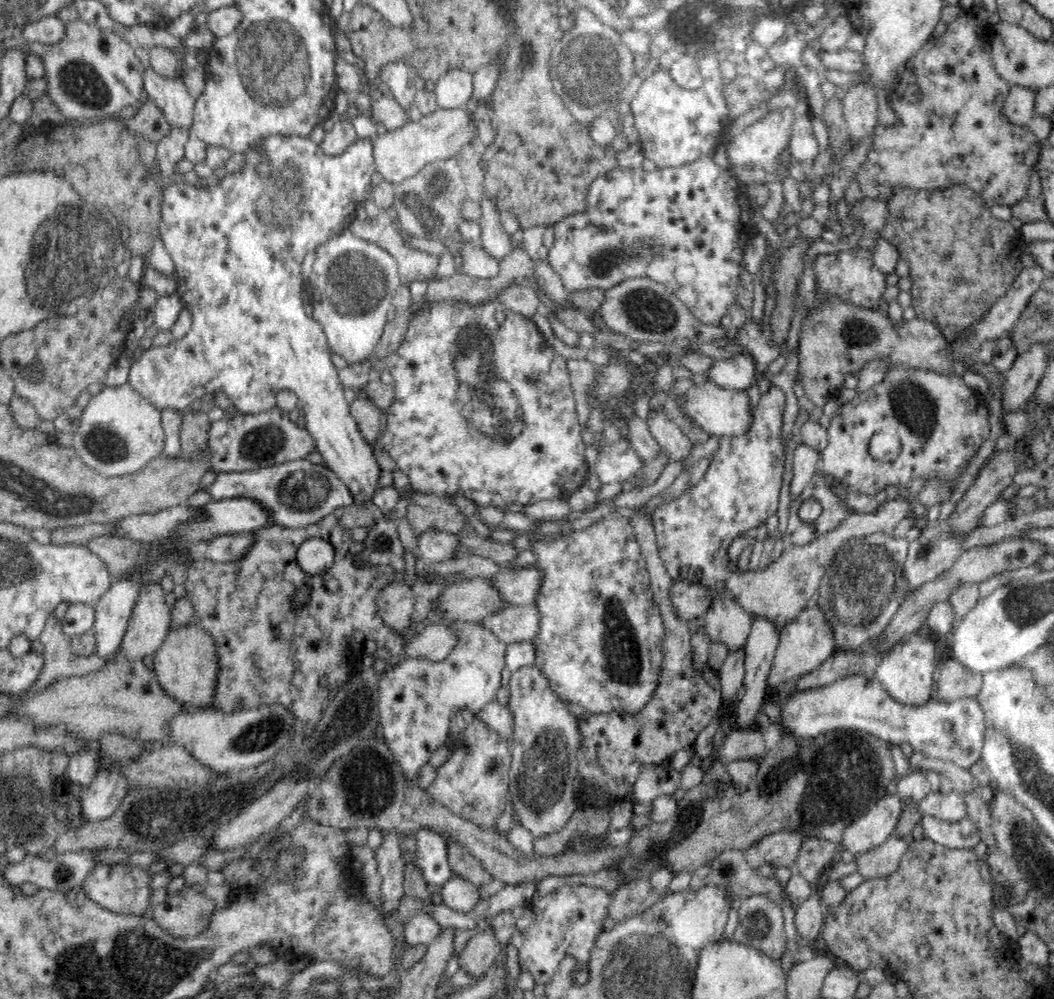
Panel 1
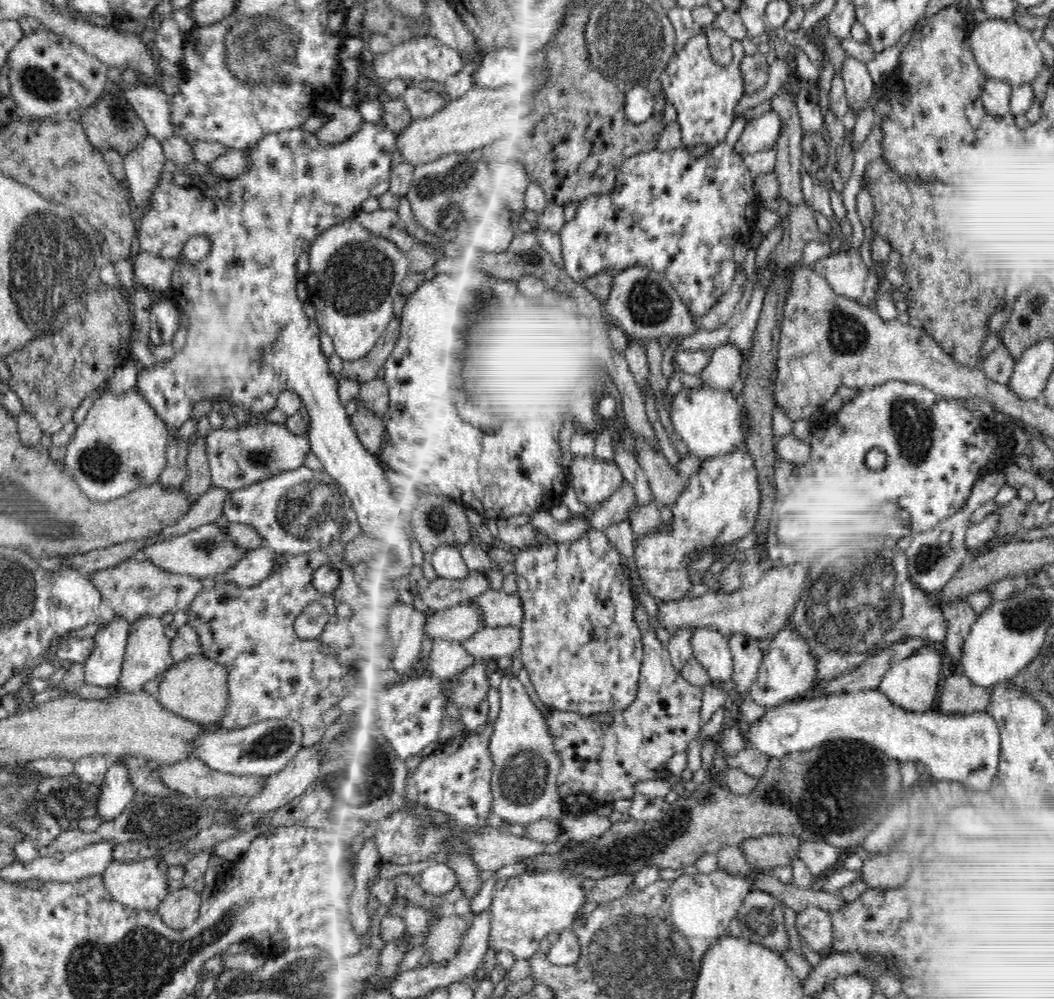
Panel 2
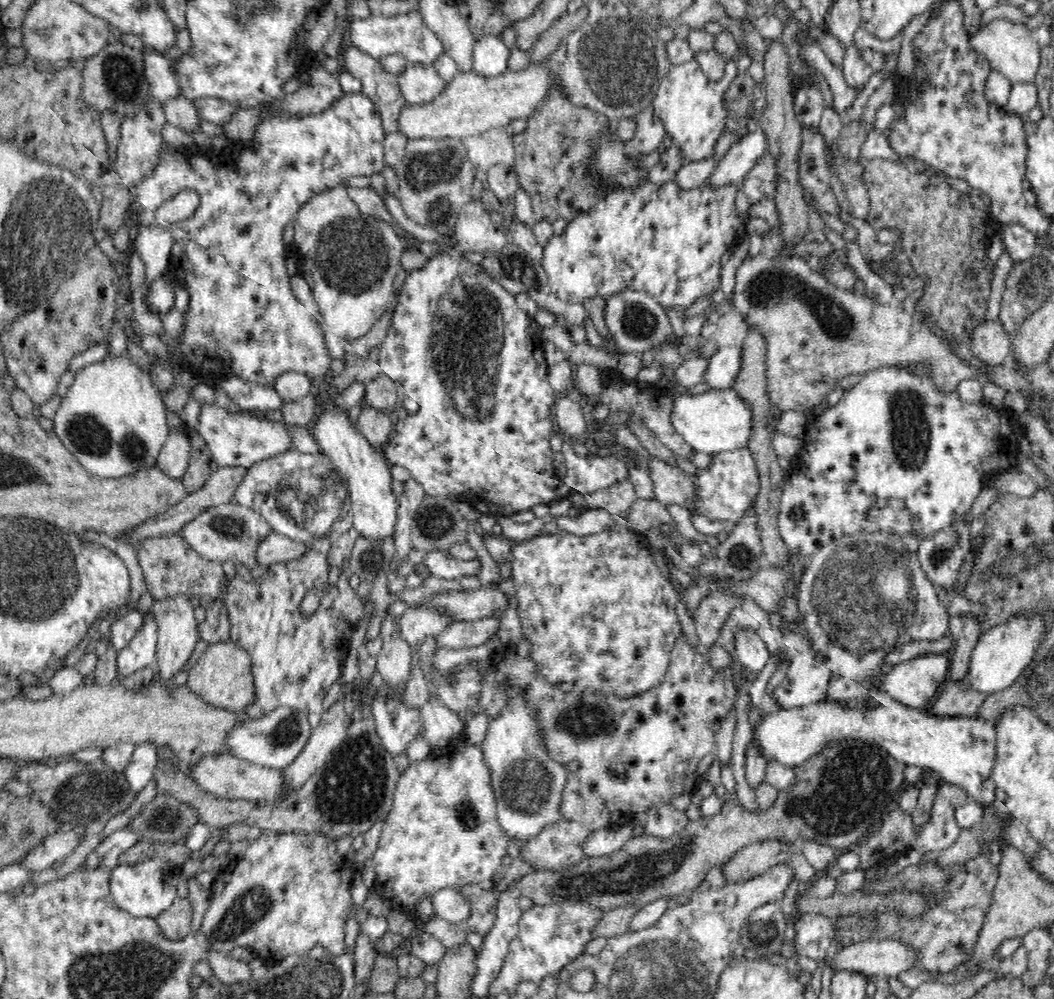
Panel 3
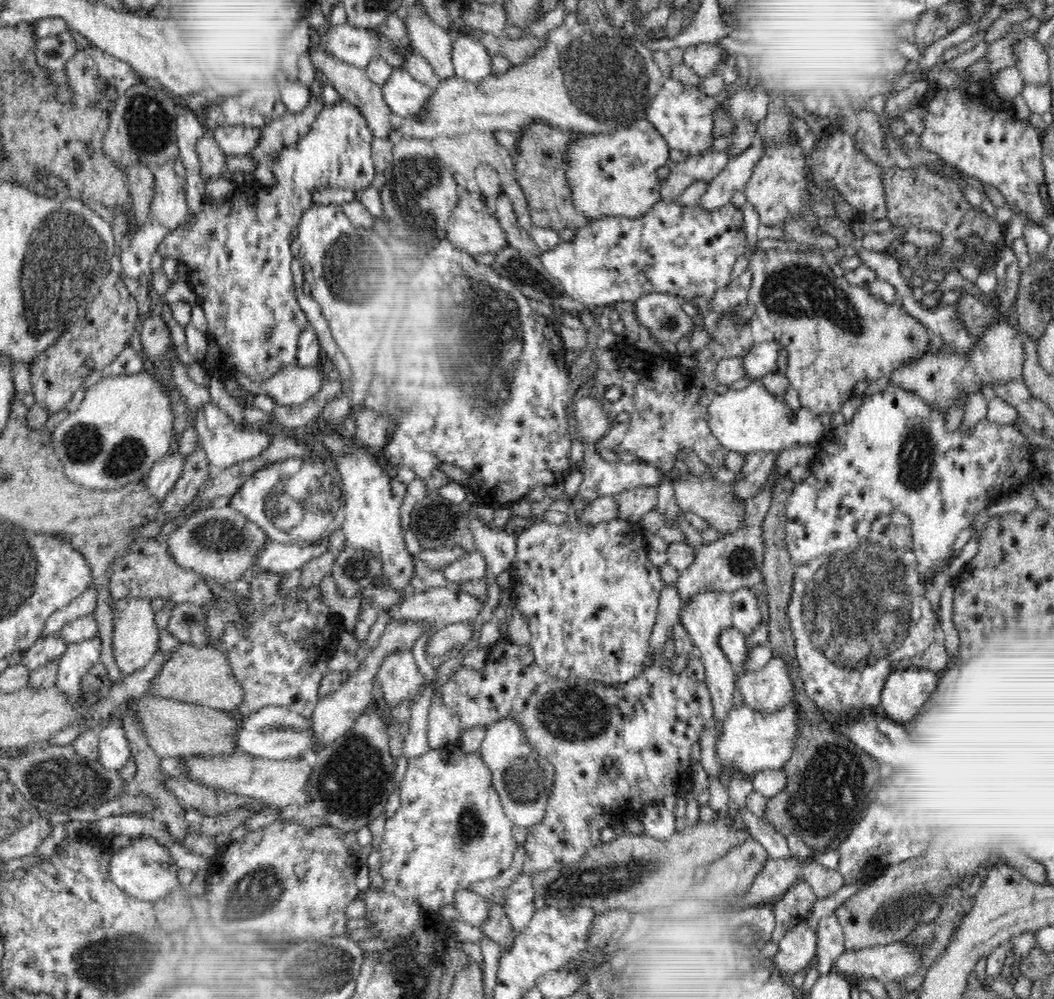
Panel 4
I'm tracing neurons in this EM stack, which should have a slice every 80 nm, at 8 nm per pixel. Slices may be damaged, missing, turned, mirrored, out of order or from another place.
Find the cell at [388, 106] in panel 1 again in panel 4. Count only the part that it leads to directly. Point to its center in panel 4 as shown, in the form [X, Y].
[406, 97]

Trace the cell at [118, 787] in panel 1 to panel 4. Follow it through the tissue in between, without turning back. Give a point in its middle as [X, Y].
[113, 750]

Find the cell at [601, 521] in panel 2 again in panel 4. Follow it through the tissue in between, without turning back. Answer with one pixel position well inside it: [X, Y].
[635, 503]

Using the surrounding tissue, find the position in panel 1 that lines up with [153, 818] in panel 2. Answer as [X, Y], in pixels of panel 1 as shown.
[151, 817]

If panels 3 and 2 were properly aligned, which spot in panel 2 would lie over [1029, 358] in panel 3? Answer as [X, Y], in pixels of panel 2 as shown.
[1037, 380]

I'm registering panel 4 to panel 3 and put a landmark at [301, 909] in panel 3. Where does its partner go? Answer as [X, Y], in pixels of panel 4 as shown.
[307, 895]

